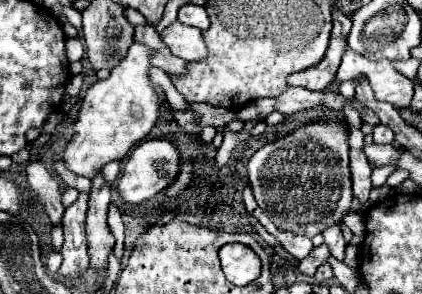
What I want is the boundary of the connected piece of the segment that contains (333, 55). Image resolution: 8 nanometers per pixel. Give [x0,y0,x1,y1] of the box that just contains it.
[289,20,347,90]

